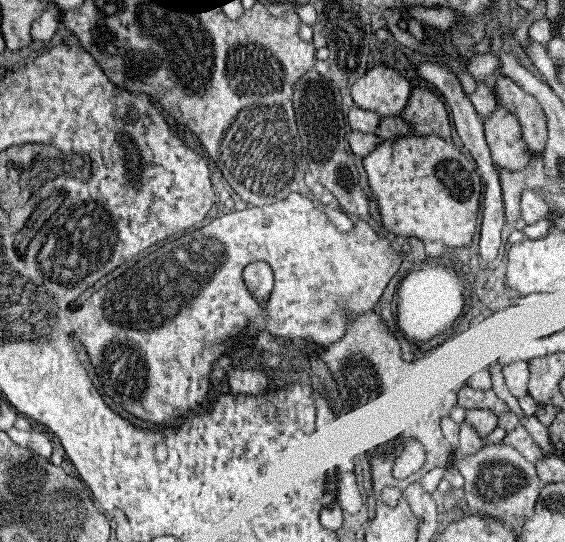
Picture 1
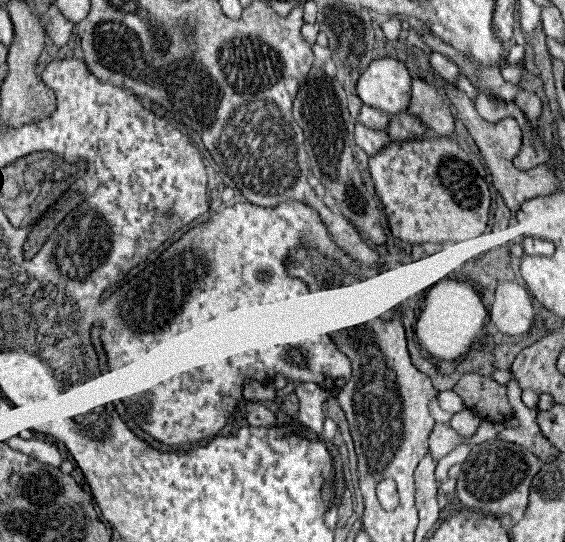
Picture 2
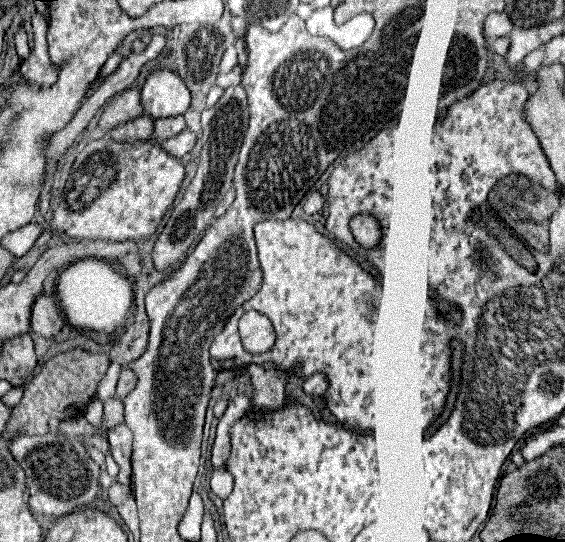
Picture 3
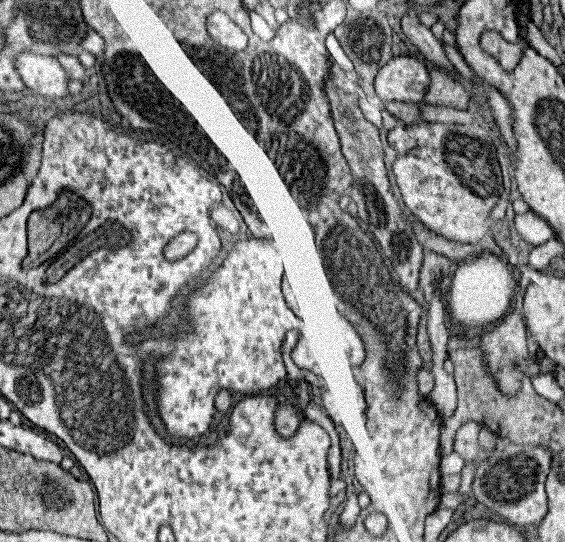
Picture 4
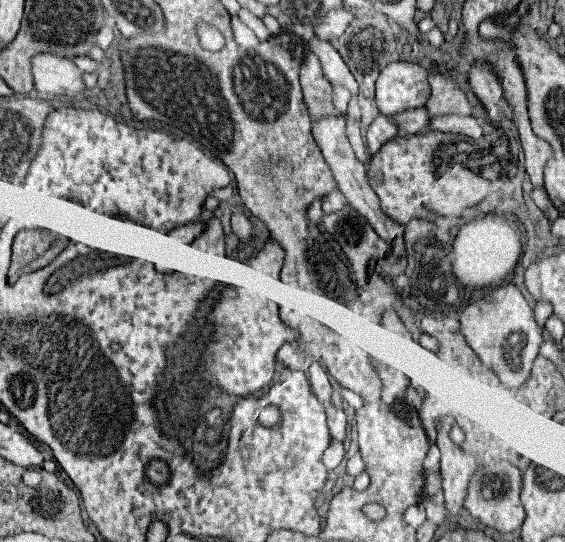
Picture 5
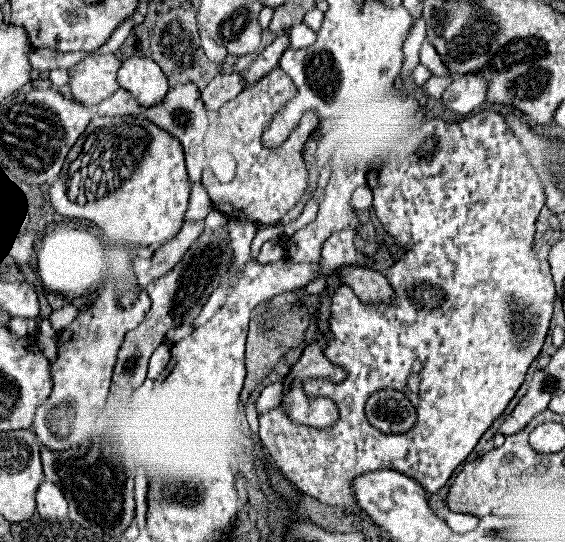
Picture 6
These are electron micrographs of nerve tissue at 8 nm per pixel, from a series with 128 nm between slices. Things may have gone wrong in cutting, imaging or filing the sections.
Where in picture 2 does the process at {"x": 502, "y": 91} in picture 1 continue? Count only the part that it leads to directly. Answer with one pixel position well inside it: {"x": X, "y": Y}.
{"x": 532, "y": 105}

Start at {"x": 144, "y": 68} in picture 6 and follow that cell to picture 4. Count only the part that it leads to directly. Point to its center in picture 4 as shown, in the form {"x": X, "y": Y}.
{"x": 405, "y": 79}

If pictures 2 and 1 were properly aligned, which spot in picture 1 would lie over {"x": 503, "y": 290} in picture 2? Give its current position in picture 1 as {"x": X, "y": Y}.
{"x": 492, "y": 269}

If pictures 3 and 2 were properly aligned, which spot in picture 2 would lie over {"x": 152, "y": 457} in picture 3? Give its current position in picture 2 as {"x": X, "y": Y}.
{"x": 403, "y": 471}

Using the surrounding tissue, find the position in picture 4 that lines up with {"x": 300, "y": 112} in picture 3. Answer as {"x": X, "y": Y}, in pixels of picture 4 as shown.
{"x": 274, "y": 114}

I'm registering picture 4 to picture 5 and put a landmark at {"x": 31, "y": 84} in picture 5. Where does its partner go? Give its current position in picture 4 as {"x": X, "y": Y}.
{"x": 34, "y": 92}

